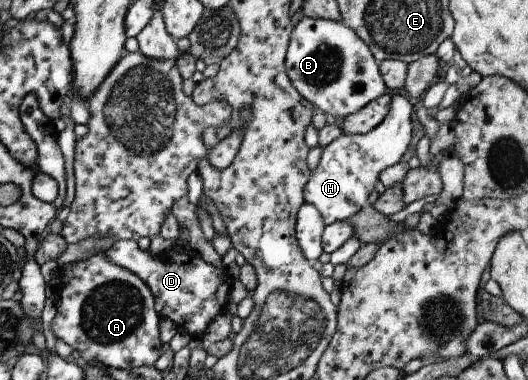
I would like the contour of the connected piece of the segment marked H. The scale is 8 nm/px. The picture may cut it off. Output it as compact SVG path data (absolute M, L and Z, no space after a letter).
M395 94L390 99L387 115L371 131L357 135L341 134L323 147L317 167L311 171L309 181L303 187L303 199L304 203L311 203L316 207L325 226L345 220L357 213L367 202L369 193L373 191L373 187L377 183L379 173L387 167L395 165L403 157L412 136L410 118L412 112L414 112L414 107L409 101L400 94Z

